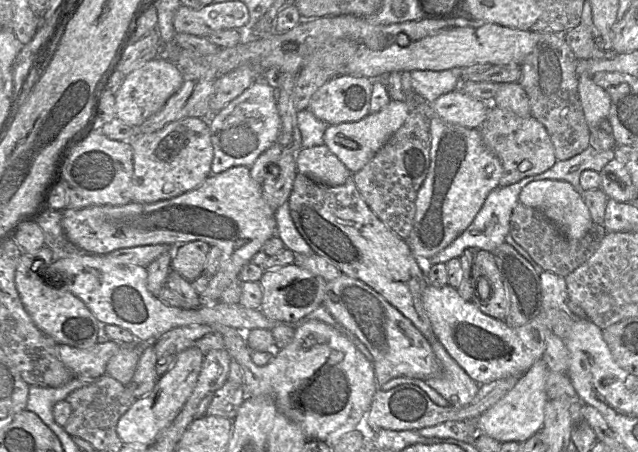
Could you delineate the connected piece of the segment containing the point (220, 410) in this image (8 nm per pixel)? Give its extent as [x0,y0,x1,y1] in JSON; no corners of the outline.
[207,381,246,421]

